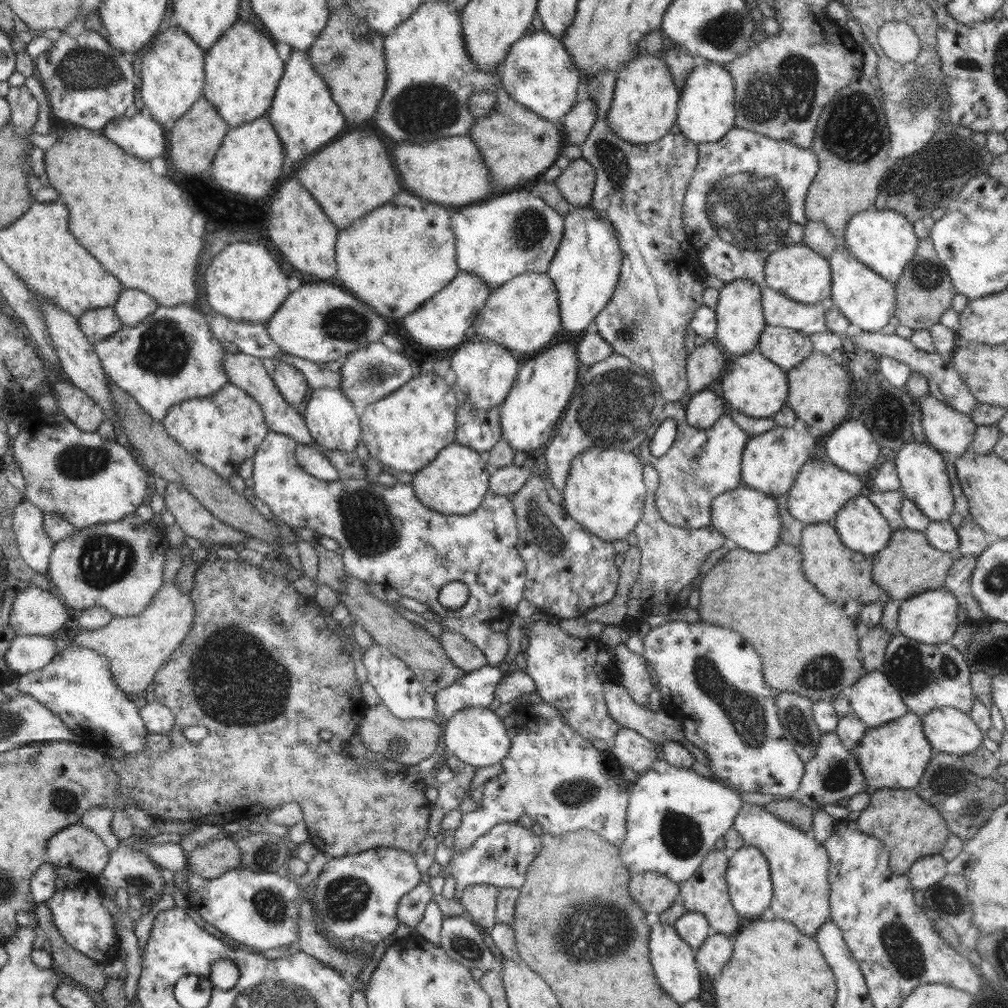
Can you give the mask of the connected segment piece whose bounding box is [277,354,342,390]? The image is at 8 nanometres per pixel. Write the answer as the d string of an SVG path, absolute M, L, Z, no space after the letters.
M291 354L280 355L279 362L287 362L291 364L294 368L298 368L298 371L306 377L308 386L313 389L316 388L333 388L338 389L341 385L342 377L340 377L340 372L331 372L328 369L321 369L319 363L306 360L305 358L298 358L297 356L292 356Z

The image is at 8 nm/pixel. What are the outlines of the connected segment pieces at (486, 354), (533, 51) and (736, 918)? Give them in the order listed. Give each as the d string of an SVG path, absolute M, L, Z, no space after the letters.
M469 339L462 343L450 358L451 372L456 374L455 383L465 390L466 400L474 408L490 410L500 404L510 392L523 359L503 344L491 340Z
M544 30L524 34L512 44L506 58L498 65L497 74L501 78L501 88L516 103L548 121L566 116L583 96L581 75L569 51L560 40Z
M712 850L706 853L699 869L688 880L679 883L682 906L692 912L701 912L708 920L713 932L726 935L732 942L740 930L740 916L734 910L729 899L727 880L725 879L729 853L727 851Z

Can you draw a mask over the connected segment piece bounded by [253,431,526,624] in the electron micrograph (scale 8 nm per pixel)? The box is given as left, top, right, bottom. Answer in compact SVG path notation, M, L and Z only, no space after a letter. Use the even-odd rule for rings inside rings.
M269 431L253 455L254 496L268 504L274 517L290 528L312 528L321 536L334 538L342 548L343 571L364 583L374 582L386 589L394 588L400 596L407 596L426 605L440 617L474 617L480 622L509 619L523 599L526 588L524 561L518 554L518 529L512 500L488 491L474 512L467 515L436 512L416 498L411 483L397 483L385 487L366 479L320 480L309 475L295 457L297 442L288 435ZM460 582L467 587L469 598L459 610L449 610L438 603L438 594L444 584Z

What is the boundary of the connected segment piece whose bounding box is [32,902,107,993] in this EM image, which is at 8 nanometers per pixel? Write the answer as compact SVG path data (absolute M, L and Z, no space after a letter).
M35 903L32 911L40 928L39 933L47 937L46 948L53 958L53 967L66 980L86 986L89 992L100 992L107 981L106 974L103 972L104 964L88 958L64 940L54 924L54 916L50 908L45 903Z

